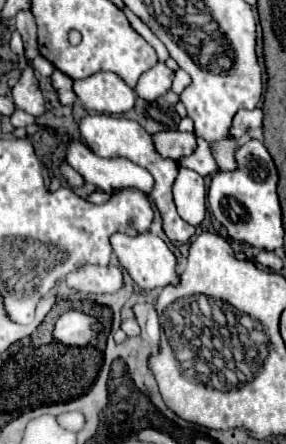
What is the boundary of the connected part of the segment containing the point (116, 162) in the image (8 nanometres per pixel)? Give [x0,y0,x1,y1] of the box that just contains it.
[67,141,155,193]

